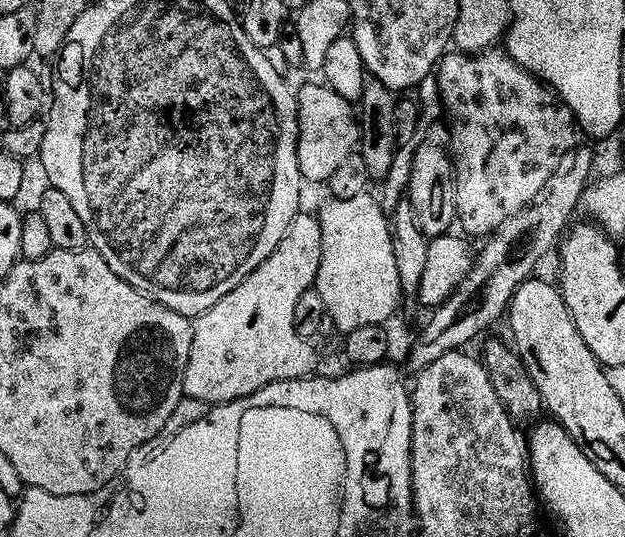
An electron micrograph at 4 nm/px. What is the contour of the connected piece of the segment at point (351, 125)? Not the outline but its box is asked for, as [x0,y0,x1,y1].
[298,82,357,185]

